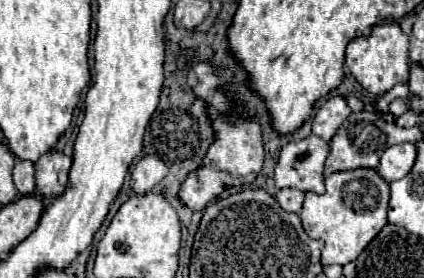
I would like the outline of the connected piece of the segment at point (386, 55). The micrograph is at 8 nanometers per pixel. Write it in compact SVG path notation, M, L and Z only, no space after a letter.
M384 23L372 27L368 37L356 37L346 49L346 67L356 81L372 95L390 91L396 83L408 83L408 37L402 33L398 23Z

